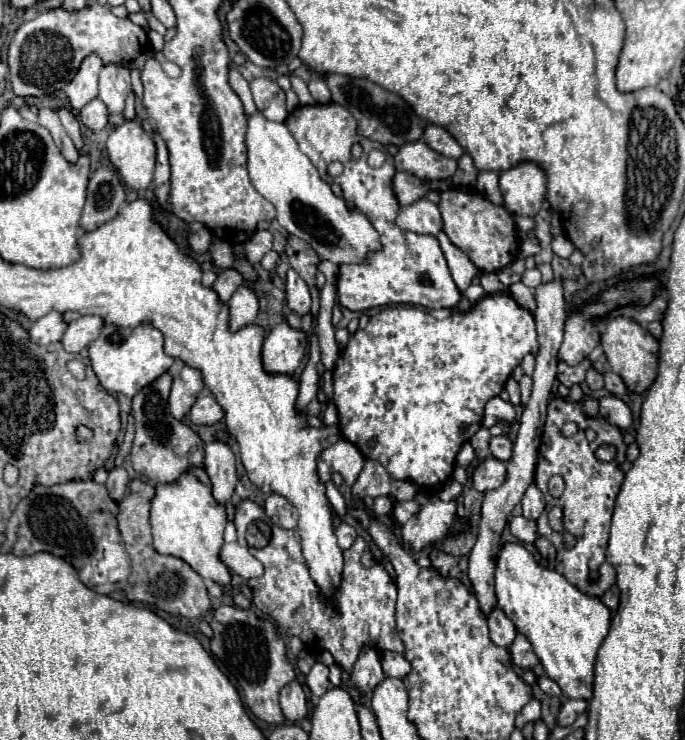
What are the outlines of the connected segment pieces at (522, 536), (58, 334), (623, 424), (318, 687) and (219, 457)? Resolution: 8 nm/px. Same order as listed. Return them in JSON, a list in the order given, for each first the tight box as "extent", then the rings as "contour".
[{"extent":[511,516,539,544],"contour":[[[513,516],[511,518],[511,534],[527,544],[533,544],[539,538],[537,524],[533,520],[527,520],[525,516]]]},{"extent":[29,312,67,344],"contour":[[[49,312],[47,316],[39,318],[35,322],[35,326],[29,330],[29,338],[35,344],[51,344],[51,342],[59,342],[65,334],[67,322],[63,318],[61,312]]]},{"extent":[599,395,633,430],"contour":[[[607,395],[599,398],[599,412],[605,420],[609,420],[609,424],[621,430],[629,430],[633,426],[633,414],[629,406],[617,396]]]},{"extent":[307,662,331,696],"contour":[[[317,662],[311,672],[307,674],[307,686],[311,690],[313,696],[323,696],[329,688],[331,688],[331,682],[329,682],[329,668],[321,662]]]},{"extent":[205,442,237,502],"contour":[[[211,442],[205,446],[205,472],[213,482],[213,496],[219,502],[227,502],[233,496],[237,484],[235,454],[225,442]]]}]

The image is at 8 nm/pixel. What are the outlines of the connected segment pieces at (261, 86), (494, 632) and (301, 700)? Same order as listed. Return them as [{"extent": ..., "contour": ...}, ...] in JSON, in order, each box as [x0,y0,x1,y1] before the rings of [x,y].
[{"extent":[251,78,289,122],"contour":[[[255,78],[251,82],[251,92],[259,112],[273,122],[285,122],[289,112],[285,108],[285,92],[271,78]]]},{"extent":[487,608,517,648],"contour":[[[495,608],[487,620],[489,620],[491,640],[501,648],[509,648],[513,644],[513,640],[517,638],[517,630],[515,630],[513,622],[501,612],[501,608]]]},{"extent":[281,680,307,722],"contour":[[[293,680],[289,682],[283,690],[281,690],[281,710],[285,714],[285,718],[289,722],[299,722],[307,716],[307,700],[305,700],[305,692],[303,692],[303,686]]]}]

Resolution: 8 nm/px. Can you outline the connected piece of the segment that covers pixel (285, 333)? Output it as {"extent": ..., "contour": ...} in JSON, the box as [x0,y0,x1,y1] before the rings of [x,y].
{"extent":[263,322,309,374],"contour":[[[287,322],[277,324],[263,344],[263,366],[271,374],[293,374],[301,364],[309,338]]]}

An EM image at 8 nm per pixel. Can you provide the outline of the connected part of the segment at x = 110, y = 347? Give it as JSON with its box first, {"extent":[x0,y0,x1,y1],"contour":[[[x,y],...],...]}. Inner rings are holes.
{"extent":[89,324,175,398],"contour":[[[107,324],[101,336],[89,344],[89,358],[101,386],[109,394],[125,394],[129,398],[155,382],[161,374],[169,372],[171,364],[175,362],[175,358],[163,350],[163,334],[151,324],[141,324],[137,328],[119,328]]]}

